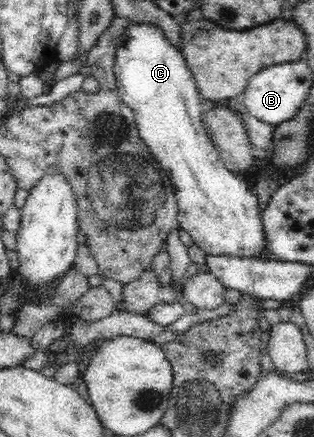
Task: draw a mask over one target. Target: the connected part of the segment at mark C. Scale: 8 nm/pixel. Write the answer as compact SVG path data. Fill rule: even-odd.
M131 20L120 35L123 36L120 44L116 45L113 63L119 98L133 111L139 138L169 174L178 202L180 229L189 232L193 241L207 250L207 255L259 255L264 248L264 233L257 197L249 191L245 180L241 181L238 173L229 171L219 158L203 123L202 113L206 105L201 100L184 52L167 40L163 29L151 22Z

